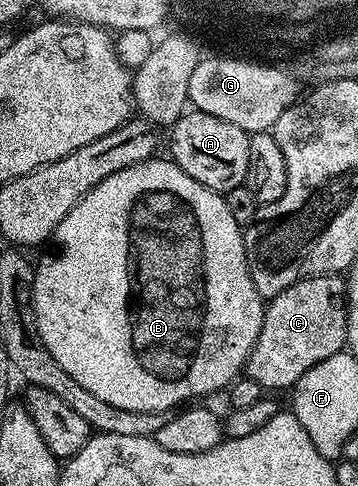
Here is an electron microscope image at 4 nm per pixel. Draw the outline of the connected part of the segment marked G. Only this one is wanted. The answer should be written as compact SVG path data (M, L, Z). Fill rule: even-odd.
M206 57L192 71L189 104L199 113L216 115L228 123L236 123L245 133L273 130L276 119L284 115L289 105L299 100L298 81L278 65L265 65L262 59L236 57Z

